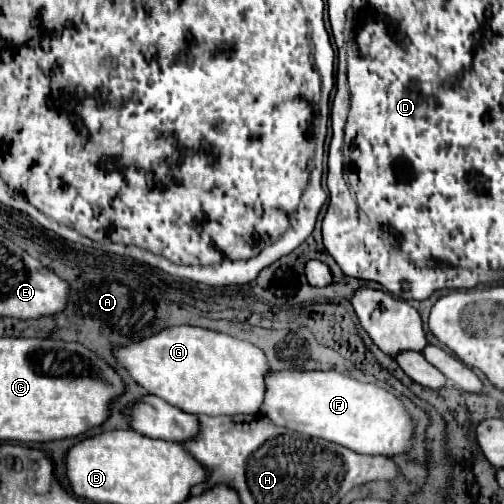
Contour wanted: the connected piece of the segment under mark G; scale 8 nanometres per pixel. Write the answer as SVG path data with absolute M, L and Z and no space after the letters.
M169 326L145 340L115 344L111 354L133 382L183 412L207 416L257 414L263 402L263 374L269 370L263 352L221 332L197 326Z

